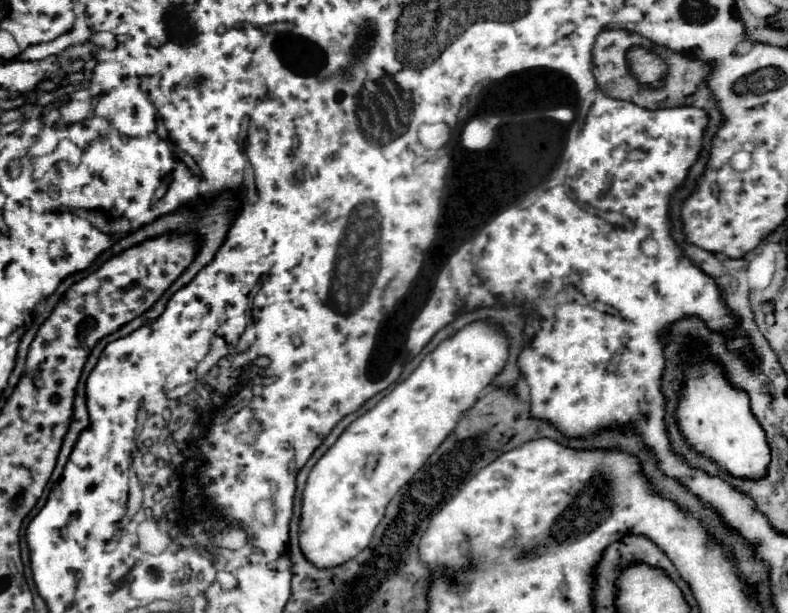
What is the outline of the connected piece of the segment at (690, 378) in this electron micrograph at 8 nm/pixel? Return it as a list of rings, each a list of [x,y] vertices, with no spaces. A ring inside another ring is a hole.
[[[700,354],[684,372],[686,386],[676,410],[678,424],[688,438],[688,442],[702,452],[706,458],[718,462],[728,474],[738,478],[762,478],[770,462],[770,448],[766,446],[766,436],[754,414],[750,414],[750,404],[744,390],[734,388],[722,370],[722,364]]]

